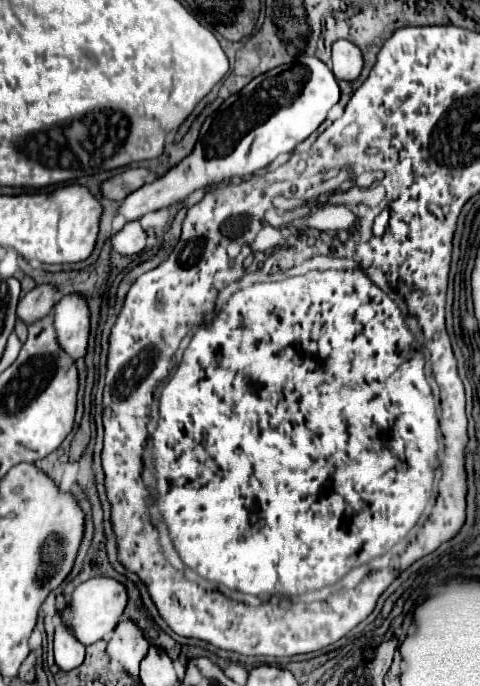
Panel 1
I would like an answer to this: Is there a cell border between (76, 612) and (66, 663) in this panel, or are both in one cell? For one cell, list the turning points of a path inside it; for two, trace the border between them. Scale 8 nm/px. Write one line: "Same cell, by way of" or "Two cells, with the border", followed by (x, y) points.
Two cells, with the border (68, 594), (68, 605), (66, 610), (64, 610), (63, 619), (66, 619), (67, 625), (75, 632), (76, 638), (87, 647)

